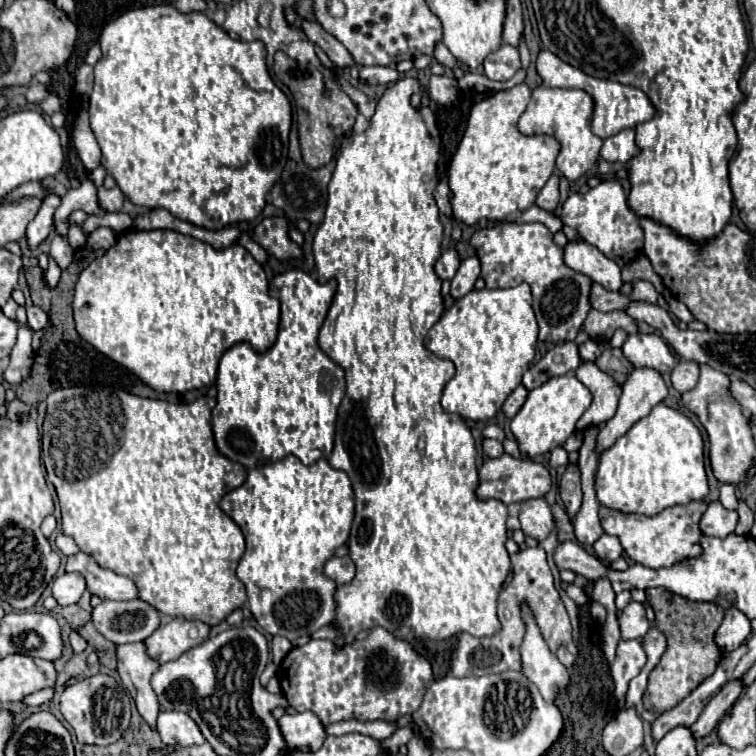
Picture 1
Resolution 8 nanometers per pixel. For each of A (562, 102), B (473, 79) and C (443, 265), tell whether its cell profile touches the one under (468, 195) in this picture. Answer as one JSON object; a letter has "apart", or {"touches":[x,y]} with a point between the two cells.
{"A":{"touches":[538,133]},"B":{"touches":[504,89]},"C":"apart"}

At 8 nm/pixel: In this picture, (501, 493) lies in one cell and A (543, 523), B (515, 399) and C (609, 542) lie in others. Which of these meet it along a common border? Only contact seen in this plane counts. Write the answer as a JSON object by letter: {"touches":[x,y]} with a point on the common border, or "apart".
{"A":{"touches":[530,499]},"B":"apart","C":"apart"}

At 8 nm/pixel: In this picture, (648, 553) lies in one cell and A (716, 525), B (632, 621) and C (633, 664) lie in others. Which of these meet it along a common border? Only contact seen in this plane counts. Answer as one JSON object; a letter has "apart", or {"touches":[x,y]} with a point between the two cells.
{"A":{"touches":[700,519]},"B":"apart","C":"apart"}

